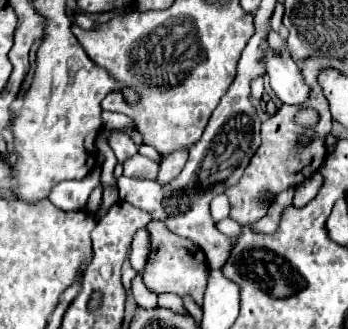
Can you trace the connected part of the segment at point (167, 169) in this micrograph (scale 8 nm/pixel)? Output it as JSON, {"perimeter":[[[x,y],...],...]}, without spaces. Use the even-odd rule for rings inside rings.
{"perimeter":[[[177,151],[175,155],[163,155],[157,183],[171,183],[171,179],[175,179],[181,173],[185,161],[187,161],[187,151]]]}

